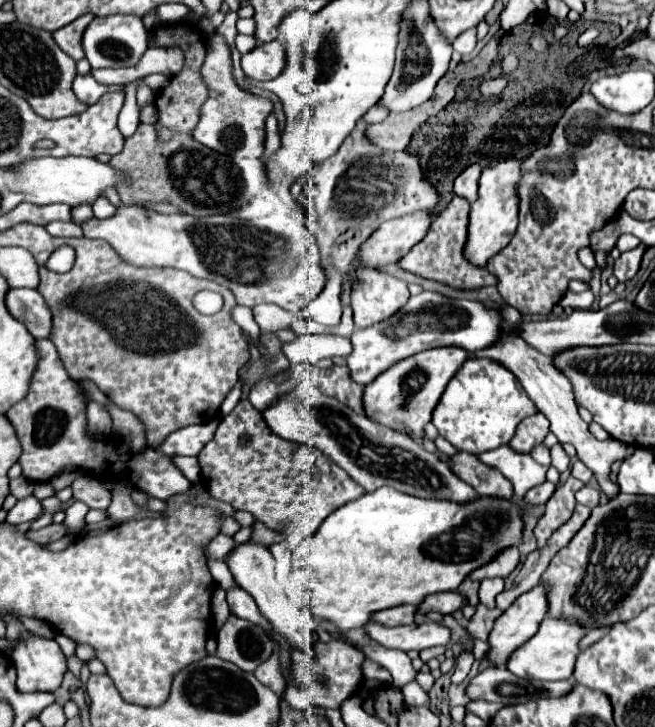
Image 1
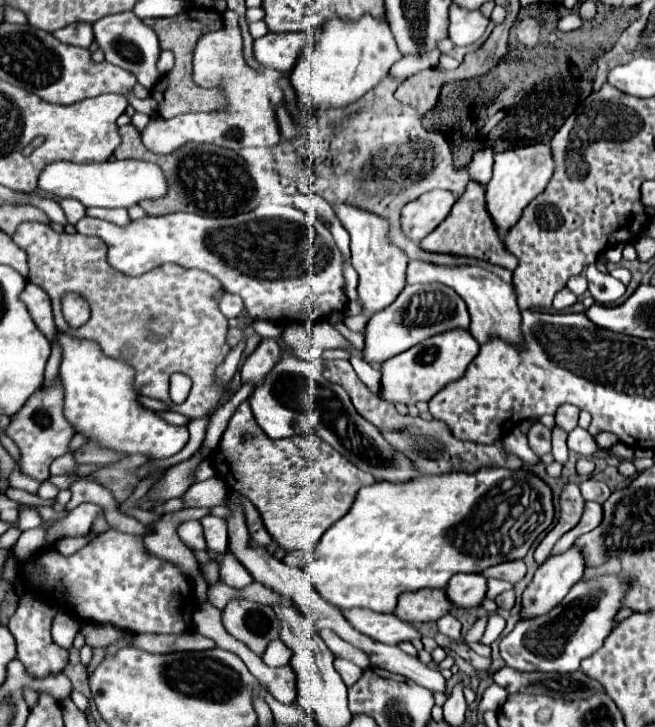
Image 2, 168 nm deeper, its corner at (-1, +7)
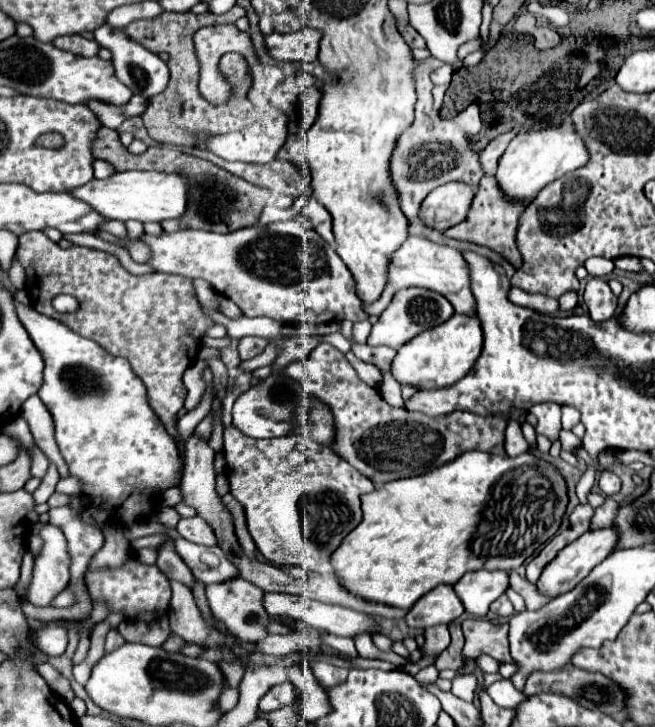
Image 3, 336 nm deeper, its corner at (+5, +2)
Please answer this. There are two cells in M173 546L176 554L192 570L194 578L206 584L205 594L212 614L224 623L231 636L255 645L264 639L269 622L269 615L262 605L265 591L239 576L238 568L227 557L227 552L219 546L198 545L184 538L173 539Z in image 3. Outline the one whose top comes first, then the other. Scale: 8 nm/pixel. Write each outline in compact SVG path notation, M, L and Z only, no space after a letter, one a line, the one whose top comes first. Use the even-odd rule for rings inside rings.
M184 538L173 539L174 551L192 570L194 578L201 583L214 584L238 578L238 568L219 546L191 543Z
M240 576L229 581L205 586L206 599L213 616L224 623L231 636L241 639L242 642L255 645L266 637L269 615L266 614L262 605L265 591L255 587L252 583L246 581L246 579L242 579Z

